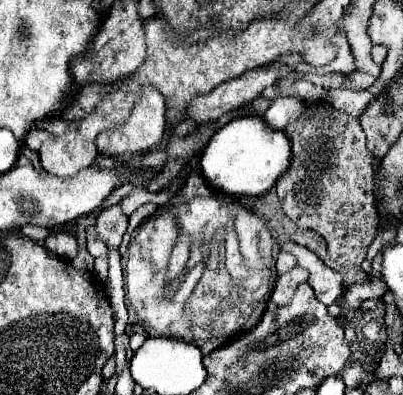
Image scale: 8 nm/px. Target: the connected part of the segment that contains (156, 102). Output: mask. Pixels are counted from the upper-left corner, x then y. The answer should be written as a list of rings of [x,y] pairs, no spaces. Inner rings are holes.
[[[145,85],[141,89],[141,95],[131,109],[129,119],[123,125],[117,125],[115,129],[109,129],[99,135],[99,153],[105,157],[119,157],[125,153],[141,153],[155,147],[165,133],[165,99],[155,87]]]

